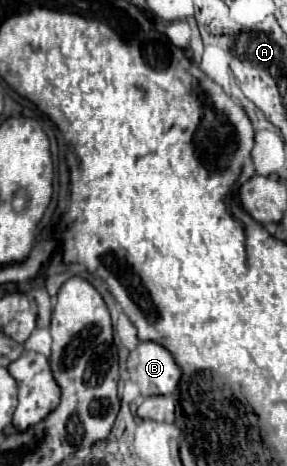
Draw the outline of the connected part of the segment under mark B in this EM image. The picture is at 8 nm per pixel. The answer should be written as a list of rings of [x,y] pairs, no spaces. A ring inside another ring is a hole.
[[[143,341],[129,353],[127,371],[143,397],[171,395],[183,377],[175,357],[155,341]]]

